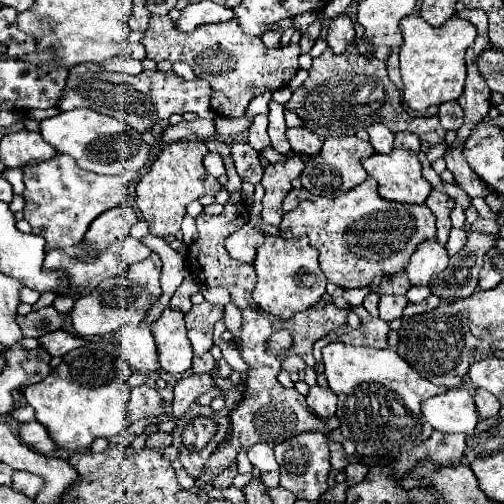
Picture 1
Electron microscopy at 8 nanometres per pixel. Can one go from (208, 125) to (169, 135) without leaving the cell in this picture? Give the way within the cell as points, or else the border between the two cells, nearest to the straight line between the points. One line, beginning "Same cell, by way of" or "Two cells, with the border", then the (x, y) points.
Same cell, by way of (189, 129)

